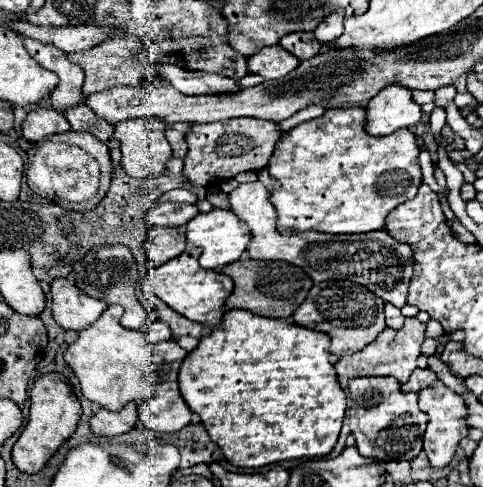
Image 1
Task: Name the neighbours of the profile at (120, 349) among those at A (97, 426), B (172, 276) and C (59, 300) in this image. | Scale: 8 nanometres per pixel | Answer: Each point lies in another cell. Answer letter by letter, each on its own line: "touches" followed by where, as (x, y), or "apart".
A: touches (117, 409)
B: apart
C: touches (96, 320)

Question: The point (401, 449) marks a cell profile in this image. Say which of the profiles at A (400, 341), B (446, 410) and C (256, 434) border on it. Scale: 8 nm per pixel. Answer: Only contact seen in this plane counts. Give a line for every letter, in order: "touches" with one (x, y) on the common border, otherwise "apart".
A: touches (375, 376)
B: touches (427, 419)
C: touches (347, 398)

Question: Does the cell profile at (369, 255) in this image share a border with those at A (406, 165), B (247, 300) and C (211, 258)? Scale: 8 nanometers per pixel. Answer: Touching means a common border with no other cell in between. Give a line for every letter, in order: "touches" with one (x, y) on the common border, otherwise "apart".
A: touches (312, 230)
B: touches (283, 261)
C: touches (245, 226)

